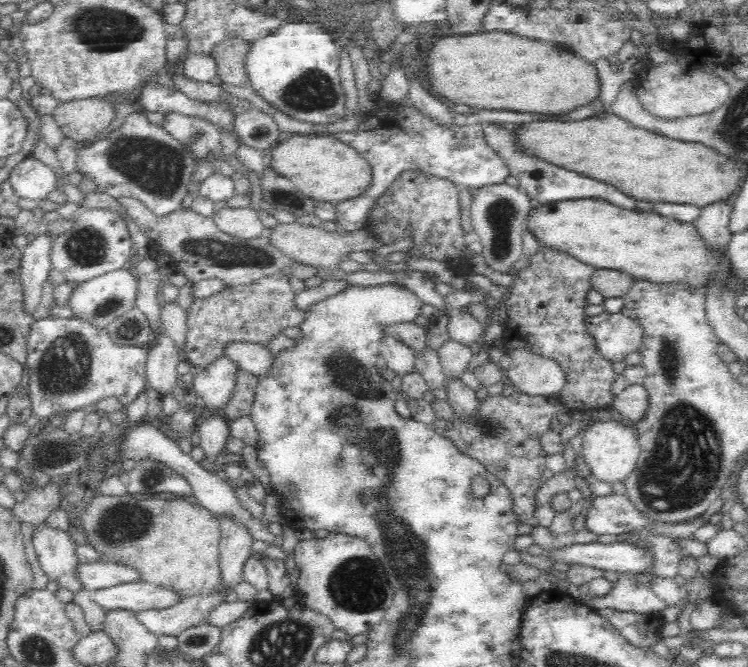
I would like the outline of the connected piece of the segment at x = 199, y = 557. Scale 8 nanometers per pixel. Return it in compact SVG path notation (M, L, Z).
M141 493L130 496L96 495L82 515L80 529L86 535L88 544L104 554L106 560L134 566L145 577L144 582L174 588L186 596L206 594L218 590L223 580L220 567L221 530L218 518L210 510L190 504L186 498L161 500Z

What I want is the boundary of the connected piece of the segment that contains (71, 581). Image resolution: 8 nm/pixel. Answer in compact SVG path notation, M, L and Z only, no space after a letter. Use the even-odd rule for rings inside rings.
M50 526L33 529L33 546L40 566L50 582L56 582L58 589L80 594L88 590L81 576L78 544L69 535Z

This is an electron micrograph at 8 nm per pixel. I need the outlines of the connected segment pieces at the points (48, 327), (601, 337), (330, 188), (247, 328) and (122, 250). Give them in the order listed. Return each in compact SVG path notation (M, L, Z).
M82 317L40 319L32 324L26 362L27 377L23 391L30 395L32 412L39 416L43 423L48 417L58 413L64 415L71 410L90 409L93 402L109 396L117 398L121 406L127 408L149 388L145 371L146 359L145 346L119 345L111 339L106 328L101 329Z
M607 310L590 320L590 327L600 350L611 358L612 362L621 360L633 352L638 351L639 344L644 337L643 328L638 321L632 320L622 313L612 314Z
M289 135L269 152L274 171L292 179L293 185L315 202L322 200L335 204L356 198L374 182L374 169L367 159L355 148L332 137Z
M278 271L268 276L260 277L248 284L232 285L206 298L196 297L186 308L186 348L182 353L182 359L190 365L208 368L214 364L218 358L227 354L227 351L236 342L246 342L248 344L260 344L268 346L274 342L278 334L284 334L288 328L301 327L308 318L309 308L301 307L296 303L296 292L290 286L290 276Z
M112 207L87 208L75 215L71 227L54 237L51 263L66 281L83 283L111 270L129 266L128 261L135 250L130 227L120 211Z

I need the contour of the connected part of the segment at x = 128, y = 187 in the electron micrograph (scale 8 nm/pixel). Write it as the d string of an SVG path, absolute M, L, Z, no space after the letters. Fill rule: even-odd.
M140 112L128 115L122 125L110 132L109 136L86 144L78 152L76 169L85 174L86 178L93 178L97 188L106 191L116 198L132 197L144 201L156 214L166 214L182 208L182 200L190 192L194 182L194 174L198 168L198 157L187 142L182 142L175 134L164 129L163 125L150 122L146 114Z

